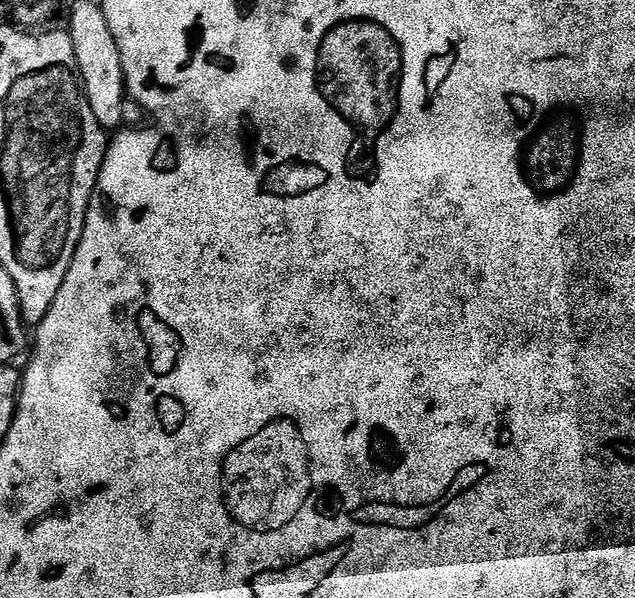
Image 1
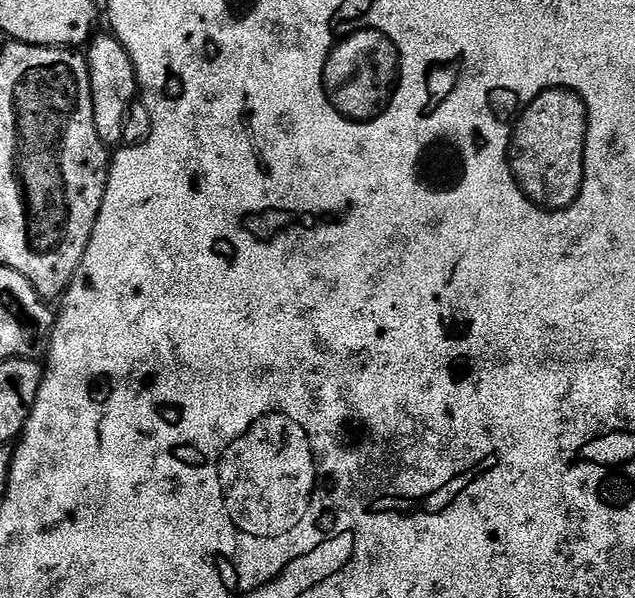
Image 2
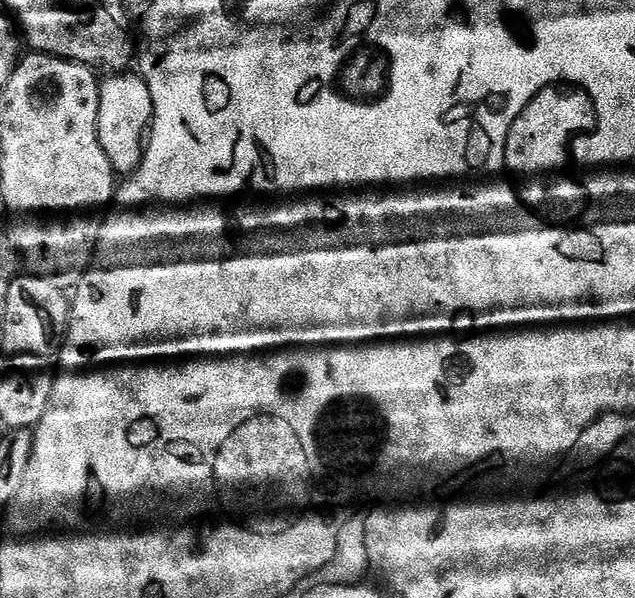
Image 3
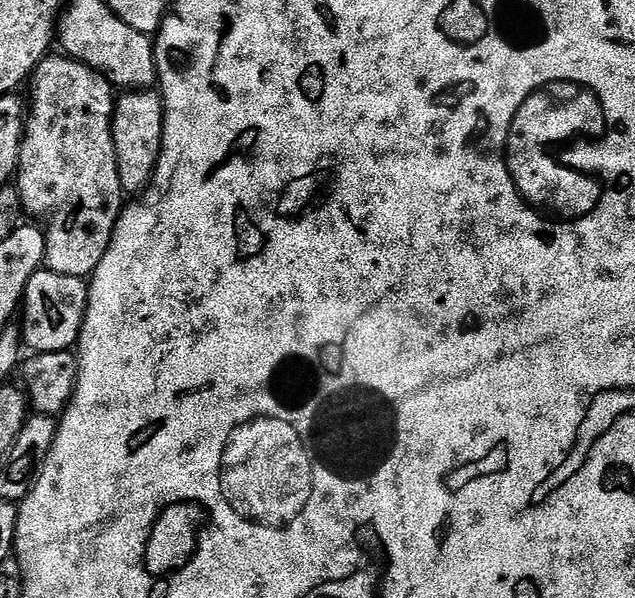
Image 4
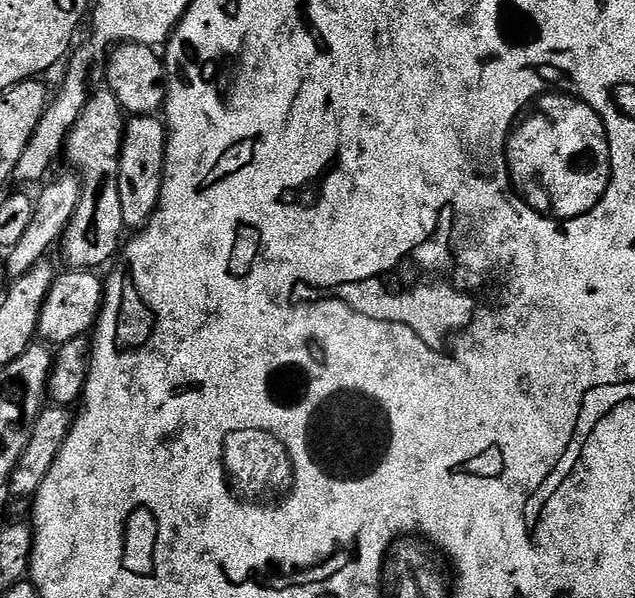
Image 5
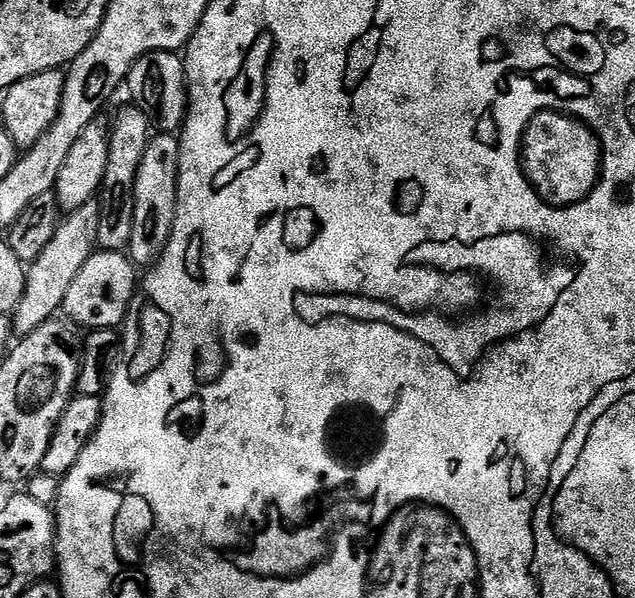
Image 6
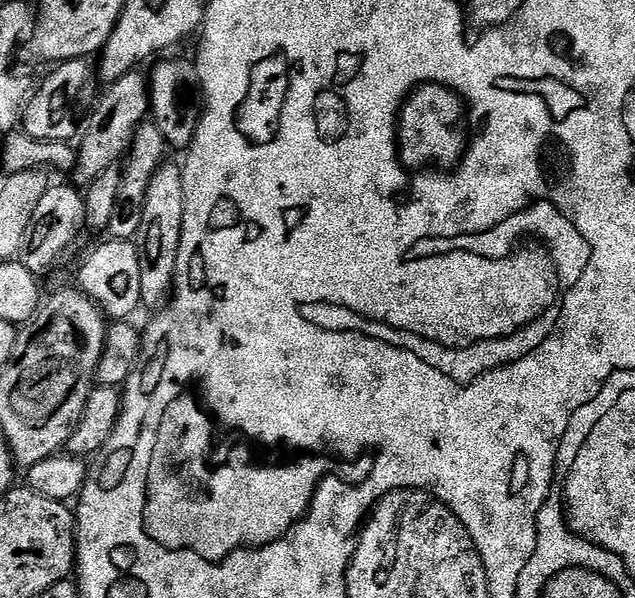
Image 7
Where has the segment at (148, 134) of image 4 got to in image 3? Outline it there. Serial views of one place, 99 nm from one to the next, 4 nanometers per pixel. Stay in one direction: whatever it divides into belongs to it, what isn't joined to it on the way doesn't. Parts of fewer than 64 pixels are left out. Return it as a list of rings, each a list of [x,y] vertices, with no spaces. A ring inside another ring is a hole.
[[[132,70],[105,75],[100,80],[98,98],[98,142],[102,142],[102,150],[106,150],[106,158],[110,158],[113,172],[117,174],[135,172],[140,165],[140,159],[144,157],[146,137],[151,126],[150,86],[146,86],[143,76]]]

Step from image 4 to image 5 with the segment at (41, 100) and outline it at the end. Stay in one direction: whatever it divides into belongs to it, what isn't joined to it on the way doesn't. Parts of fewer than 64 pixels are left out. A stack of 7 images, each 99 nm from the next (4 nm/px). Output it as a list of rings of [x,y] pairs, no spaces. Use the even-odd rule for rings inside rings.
[[[100,90],[89,100],[86,110],[78,118],[78,122],[72,127],[72,133],[68,135],[66,145],[66,160],[73,164],[83,185],[84,193],[80,199],[78,210],[74,218],[68,223],[67,230],[62,237],[62,247],[64,246],[64,256],[69,260],[71,267],[76,270],[100,270],[100,267],[111,258],[117,255],[121,247],[122,239],[120,235],[126,229],[126,221],[122,218],[122,202],[120,201],[120,191],[118,182],[120,181],[120,148],[124,145],[124,125],[126,123],[126,113],[118,102],[114,93],[107,90]]]

